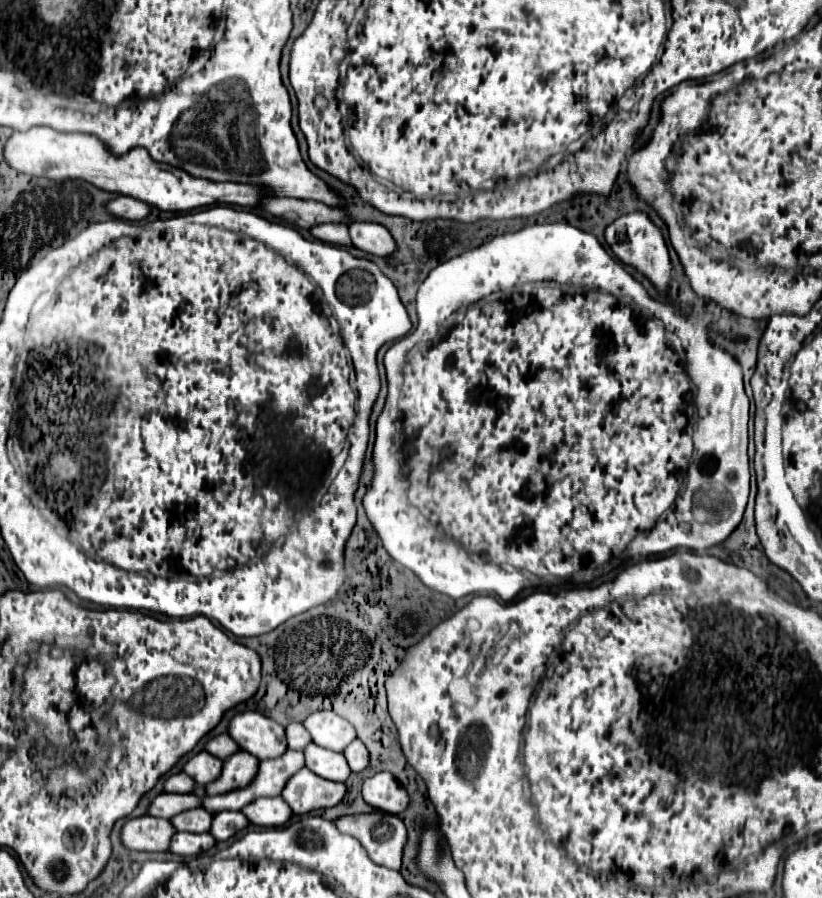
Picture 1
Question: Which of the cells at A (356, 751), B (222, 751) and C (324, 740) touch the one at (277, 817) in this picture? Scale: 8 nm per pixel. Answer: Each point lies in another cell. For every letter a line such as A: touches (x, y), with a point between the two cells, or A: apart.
A: apart
B: apart
C: apart

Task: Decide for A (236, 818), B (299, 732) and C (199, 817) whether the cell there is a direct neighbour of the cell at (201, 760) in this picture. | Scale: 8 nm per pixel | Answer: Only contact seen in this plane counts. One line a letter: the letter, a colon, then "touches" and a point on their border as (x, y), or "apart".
A: apart
B: apart
C: apart

